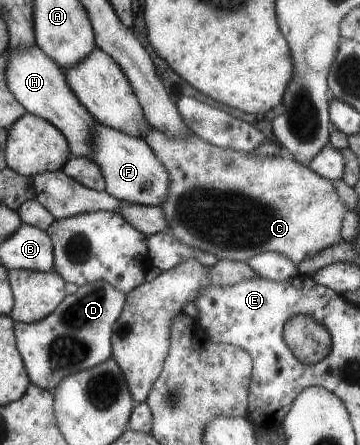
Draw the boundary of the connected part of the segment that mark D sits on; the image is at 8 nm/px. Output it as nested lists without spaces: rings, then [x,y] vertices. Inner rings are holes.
[[[105,280],[89,282],[80,286],[73,295],[68,295],[65,302],[58,307],[54,314],[40,322],[17,322],[17,337],[20,352],[24,357],[30,378],[34,384],[48,390],[56,390],[70,375],[93,369],[114,358],[113,339],[117,322],[124,314],[128,293],[121,291],[112,283]]]

